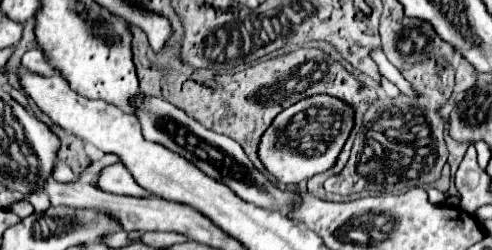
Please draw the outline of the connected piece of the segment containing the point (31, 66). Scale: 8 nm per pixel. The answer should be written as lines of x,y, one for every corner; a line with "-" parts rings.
32,48
28,50
24,56
22,56
22,66
28,66
28,70
36,70
38,74
44,74
44,76
52,76
52,74
58,74
58,70
48,62
46,54
42,48

